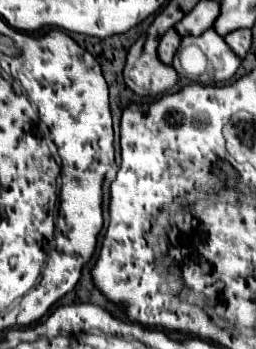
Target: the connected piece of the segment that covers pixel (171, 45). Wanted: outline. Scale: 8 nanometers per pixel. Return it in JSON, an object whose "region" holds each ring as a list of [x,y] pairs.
{"region":[[[173,28],[167,30],[167,34],[161,38],[161,42],[159,42],[159,46],[157,46],[157,54],[159,54],[161,62],[171,64],[175,52],[177,52],[177,48],[179,48],[179,44],[181,44],[181,38],[177,36],[177,32],[175,32]]]}

